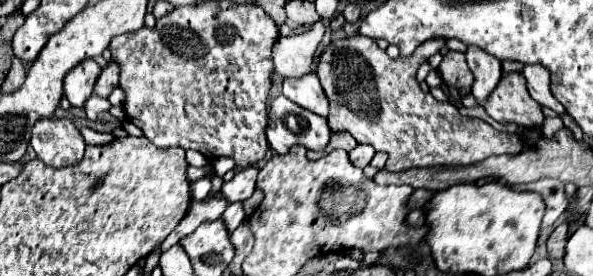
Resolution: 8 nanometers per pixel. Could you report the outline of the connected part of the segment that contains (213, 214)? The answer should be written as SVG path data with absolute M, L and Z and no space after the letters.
M207 197L203 201L195 201L191 199L189 209L185 213L185 217L179 221L179 225L169 233L169 237L161 243L161 249L169 249L171 245L179 243L183 235L189 235L191 231L195 231L199 227L199 221L213 221L219 219L225 211L225 199L217 199L217 197Z

